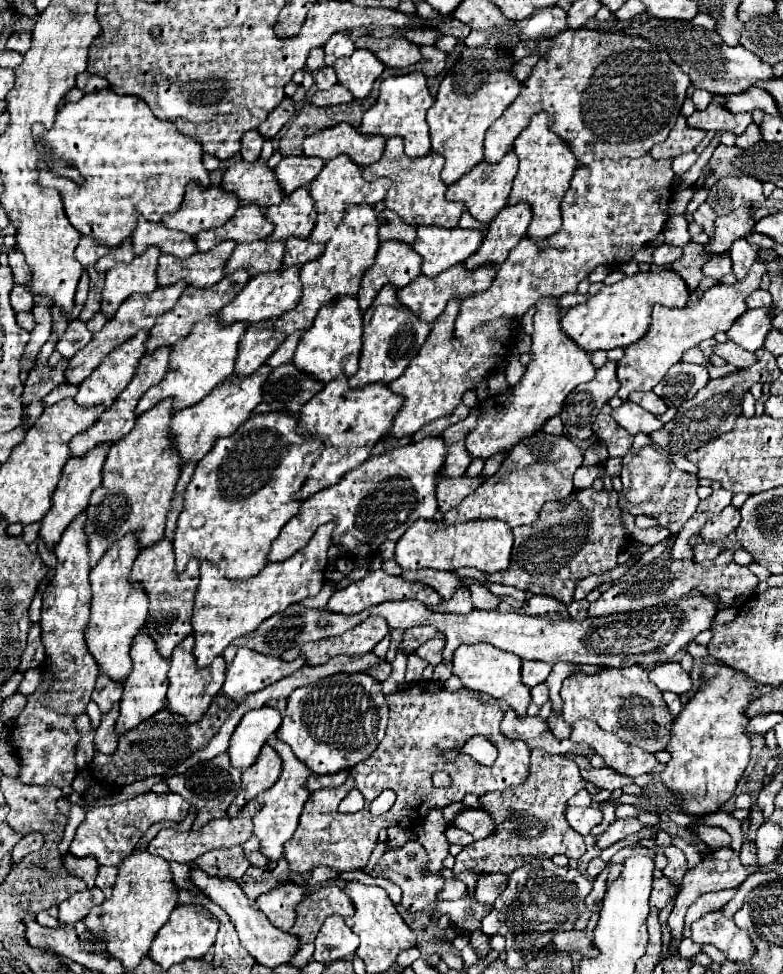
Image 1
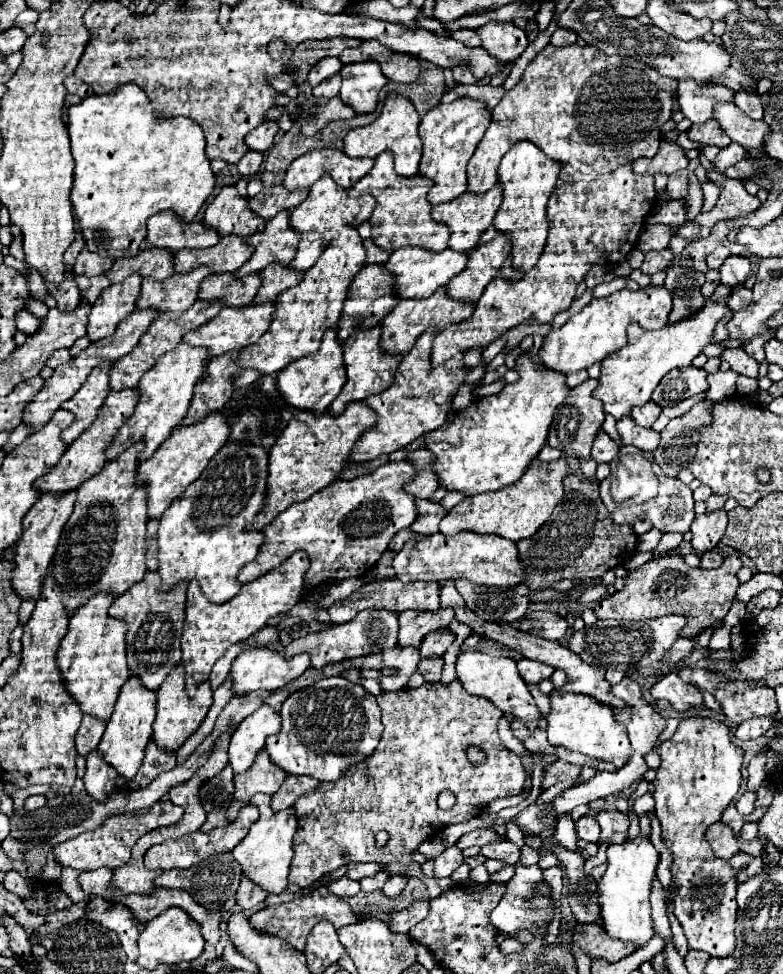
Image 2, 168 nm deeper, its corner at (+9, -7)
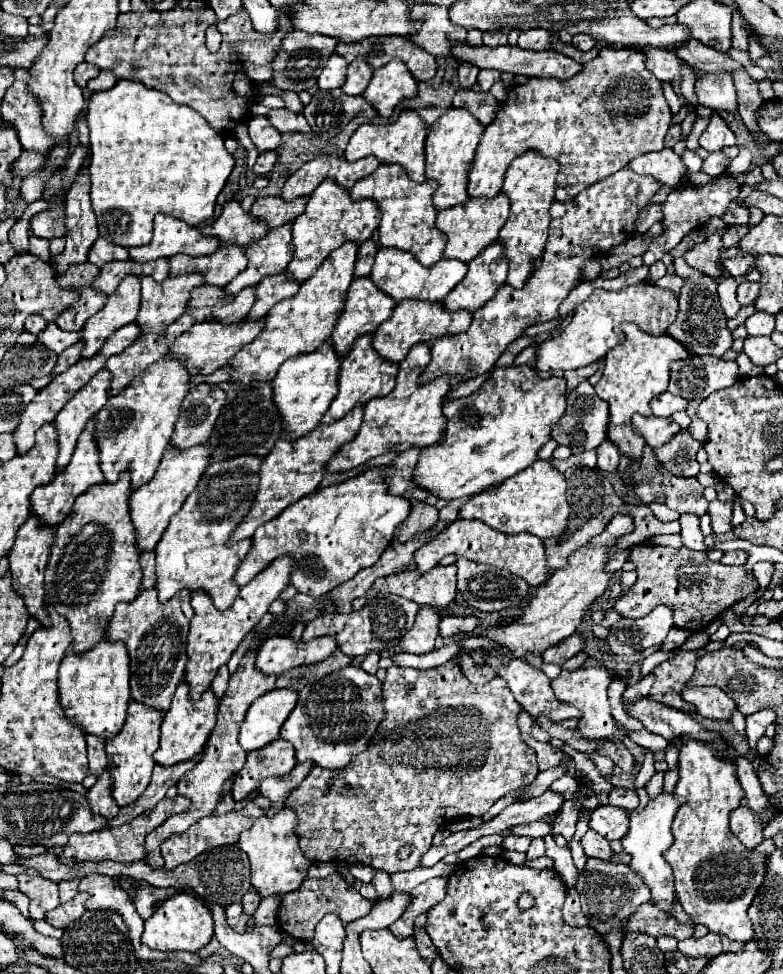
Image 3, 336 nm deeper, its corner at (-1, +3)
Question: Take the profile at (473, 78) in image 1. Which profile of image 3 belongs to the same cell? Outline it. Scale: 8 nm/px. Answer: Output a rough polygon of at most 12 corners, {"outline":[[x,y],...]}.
{"outline":[[448,108],[428,130],[436,210],[468,200],[484,126]]}

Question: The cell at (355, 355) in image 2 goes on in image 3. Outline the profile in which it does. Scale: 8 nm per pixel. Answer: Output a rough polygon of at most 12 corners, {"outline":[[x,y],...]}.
{"outline":[[372,334],[342,360],[338,396],[322,422],[394,390],[398,364],[382,358]]}

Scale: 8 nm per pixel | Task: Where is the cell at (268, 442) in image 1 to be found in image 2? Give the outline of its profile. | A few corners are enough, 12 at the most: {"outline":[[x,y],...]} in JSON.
{"outline":[[226,444],[164,512],[162,592],[242,584],[262,532],[268,452]]}

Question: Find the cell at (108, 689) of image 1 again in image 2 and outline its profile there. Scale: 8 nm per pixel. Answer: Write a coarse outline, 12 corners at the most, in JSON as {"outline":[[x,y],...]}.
{"outline":[[84,716],[76,750],[86,758],[98,748],[106,722]]}

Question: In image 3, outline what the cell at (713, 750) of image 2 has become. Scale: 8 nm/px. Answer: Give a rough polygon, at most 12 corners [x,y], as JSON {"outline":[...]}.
{"outline":[[682,738],[674,844],[692,922],[748,942],[766,854],[730,832],[736,764]]}

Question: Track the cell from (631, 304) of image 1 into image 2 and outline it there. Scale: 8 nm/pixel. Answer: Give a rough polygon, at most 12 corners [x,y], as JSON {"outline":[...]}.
{"outline":[[664,286],[594,298],[538,352],[570,374],[626,344],[626,326],[660,330]]}

